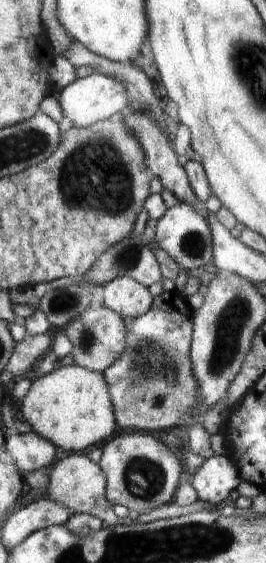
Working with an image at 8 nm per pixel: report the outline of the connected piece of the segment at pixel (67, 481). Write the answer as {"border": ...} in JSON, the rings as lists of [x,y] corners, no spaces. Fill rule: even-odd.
{"border":[[[64,453],[55,460],[53,467],[50,468],[49,483],[46,487],[44,498],[53,500],[56,504],[66,507],[69,510],[70,515],[86,513],[90,516],[99,518],[103,522],[104,528],[112,528],[116,525],[122,525],[124,522],[128,524],[127,519],[117,517],[114,514],[113,505],[107,500],[105,495],[105,486],[106,477],[98,463],[92,462],[92,460],[88,458],[88,455],[84,456],[84,454]]]}

